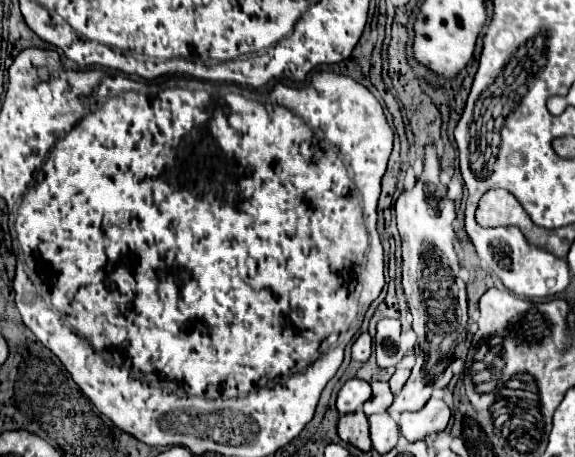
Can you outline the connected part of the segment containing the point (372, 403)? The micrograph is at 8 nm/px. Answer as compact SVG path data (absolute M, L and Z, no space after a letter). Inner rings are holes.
M372 382L372 398L364 402L364 414L372 416L372 414L382 414L390 408L394 396L388 388L388 382Z

